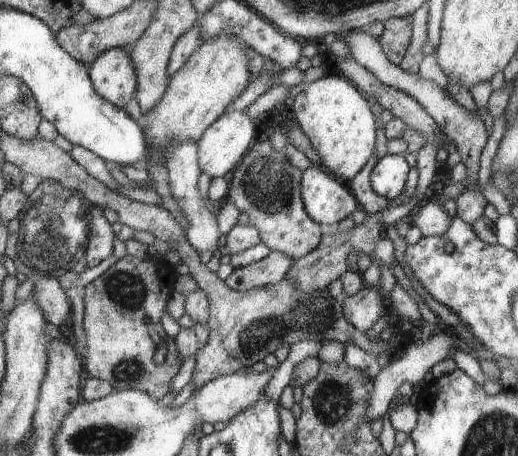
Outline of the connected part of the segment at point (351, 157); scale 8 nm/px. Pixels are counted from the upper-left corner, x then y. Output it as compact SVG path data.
M334 71L311 83L298 83L291 90L293 96L293 114L295 122L310 138L313 150L321 156L322 166L325 170L336 174L340 180L353 180L359 170L367 164L371 154L375 152L375 132L377 132L377 120L371 112L369 102L363 98L363 94L355 88L354 83L349 82L343 76L335 76Z

